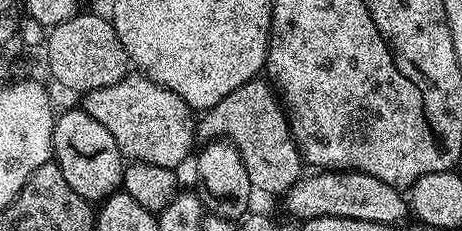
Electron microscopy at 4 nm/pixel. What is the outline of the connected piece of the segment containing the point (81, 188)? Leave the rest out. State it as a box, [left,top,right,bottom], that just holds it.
[51,108,125,204]

